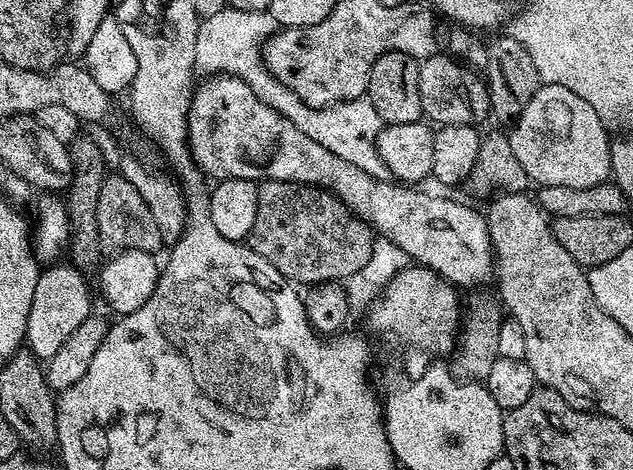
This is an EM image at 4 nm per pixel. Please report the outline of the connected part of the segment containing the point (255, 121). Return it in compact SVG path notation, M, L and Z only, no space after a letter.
M210 75L208 78L202 79L201 84L198 83L193 89L193 101L189 107L189 149L193 155L193 163L201 169L206 177L212 178L214 181L220 182L222 180L252 180L260 182L263 180L282 180L283 182L299 182L300 184L313 184L317 188L327 188L334 196L337 196L341 201L352 210L361 220L367 221L370 228L378 237L386 236L387 239L393 240L393 244L401 252L406 252L410 256L410 261L416 262L422 268L429 268L436 272L438 276L442 276L454 286L462 286L461 284L473 284L469 286L485 286L485 284L494 279L495 276L495 257L493 255L493 244L489 241L489 231L487 230L487 222L484 215L479 211L476 212L473 208L468 208L465 204L456 204L453 200L448 200L445 196L432 196L429 192L420 192L422 189L417 186L402 186L397 182L390 182L389 180L376 180L371 174L364 173L358 166L352 165L351 162L345 161L339 157L338 154L332 153L326 147L319 143L312 141L311 138L299 130L293 121L289 121L287 117L278 112L273 106L263 102L251 90L248 82L241 80L237 76L230 75Z

